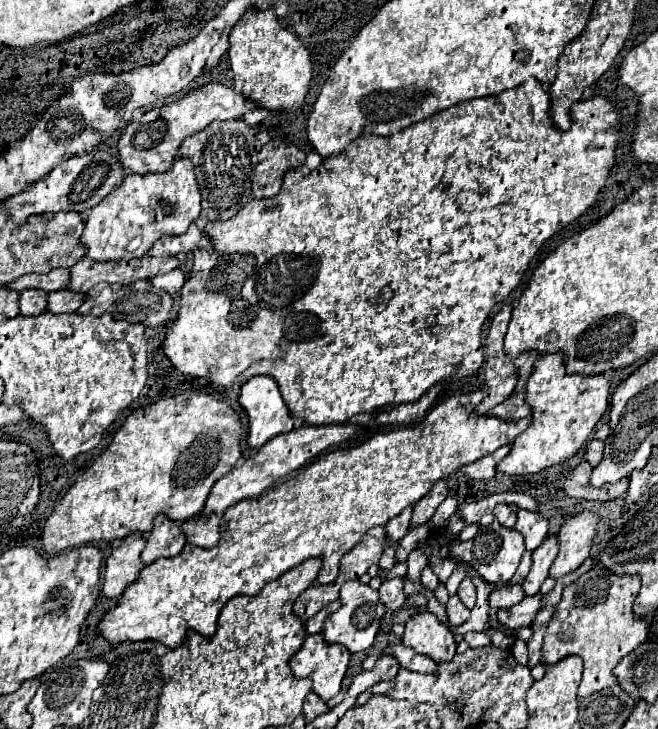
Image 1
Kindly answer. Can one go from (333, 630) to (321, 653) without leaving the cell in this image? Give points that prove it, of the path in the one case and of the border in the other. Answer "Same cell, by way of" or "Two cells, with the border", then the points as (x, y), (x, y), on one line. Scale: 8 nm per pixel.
Two cells, with the border (322, 632), (322, 635), (325, 637), (326, 643), (342, 644), (342, 647), (347, 648), (347, 650), (349, 650), (350, 653), (352, 653)

